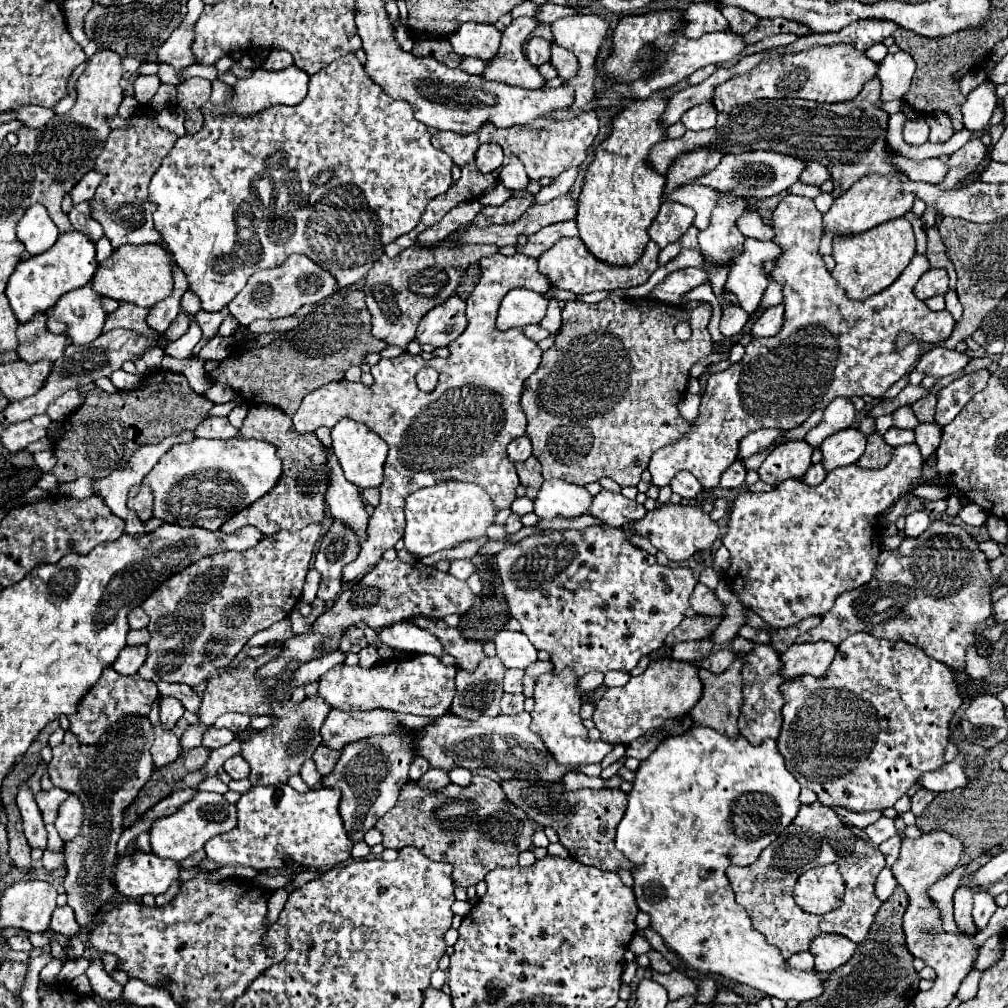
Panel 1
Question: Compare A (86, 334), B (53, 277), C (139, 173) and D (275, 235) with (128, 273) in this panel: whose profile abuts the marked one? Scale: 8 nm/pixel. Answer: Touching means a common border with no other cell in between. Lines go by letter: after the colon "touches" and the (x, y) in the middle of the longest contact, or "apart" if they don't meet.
A: touches (96, 291)
B: touches (94, 273)
C: touches (137, 244)
D: touches (169, 253)

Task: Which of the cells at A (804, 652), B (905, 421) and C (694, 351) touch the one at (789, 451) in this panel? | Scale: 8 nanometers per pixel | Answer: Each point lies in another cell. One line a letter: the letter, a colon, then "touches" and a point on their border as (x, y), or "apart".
A: apart
B: apart
C: apart

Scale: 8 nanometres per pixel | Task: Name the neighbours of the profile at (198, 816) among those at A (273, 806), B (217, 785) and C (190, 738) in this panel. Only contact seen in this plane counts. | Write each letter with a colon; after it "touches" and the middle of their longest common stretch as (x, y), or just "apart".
A: touches (225, 832)
B: touches (211, 791)
C: apart

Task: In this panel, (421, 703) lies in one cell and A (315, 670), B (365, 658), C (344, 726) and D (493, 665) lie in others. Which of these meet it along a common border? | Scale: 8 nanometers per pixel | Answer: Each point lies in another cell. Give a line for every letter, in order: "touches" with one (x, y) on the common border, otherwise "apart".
A: touches (330, 669)
B: touches (368, 668)
C: touches (363, 710)
D: touches (455, 690)

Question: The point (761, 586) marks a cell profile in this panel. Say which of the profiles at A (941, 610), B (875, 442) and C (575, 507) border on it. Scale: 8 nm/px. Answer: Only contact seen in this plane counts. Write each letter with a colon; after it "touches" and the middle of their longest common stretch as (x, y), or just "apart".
A: touches (855, 588)
B: touches (877, 468)
C: apart

